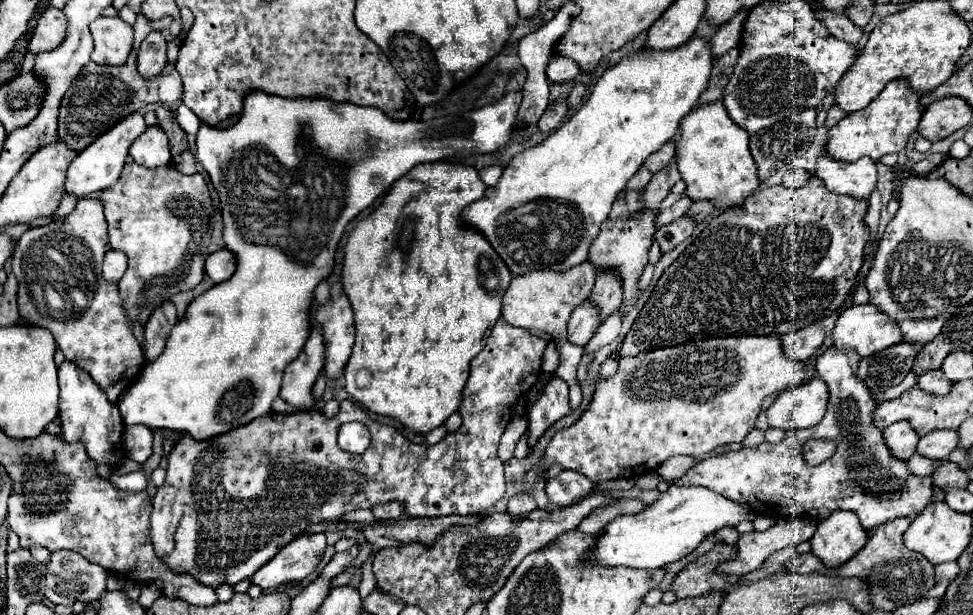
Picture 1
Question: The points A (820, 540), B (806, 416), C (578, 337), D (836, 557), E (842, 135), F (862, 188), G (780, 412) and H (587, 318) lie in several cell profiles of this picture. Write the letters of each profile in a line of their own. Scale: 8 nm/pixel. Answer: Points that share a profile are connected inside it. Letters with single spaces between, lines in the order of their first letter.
A D
B G
C H
E
F

